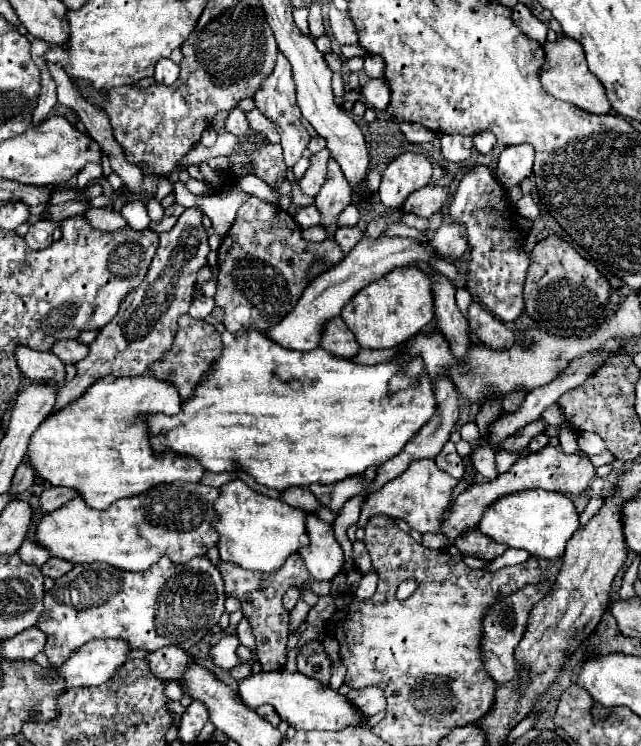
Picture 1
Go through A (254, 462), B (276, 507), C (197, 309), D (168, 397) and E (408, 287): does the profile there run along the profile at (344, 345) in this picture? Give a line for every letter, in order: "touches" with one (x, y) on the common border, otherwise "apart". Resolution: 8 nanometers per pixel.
A: touches (334, 354)
B: apart
C: apart
D: apart
E: touches (351, 331)

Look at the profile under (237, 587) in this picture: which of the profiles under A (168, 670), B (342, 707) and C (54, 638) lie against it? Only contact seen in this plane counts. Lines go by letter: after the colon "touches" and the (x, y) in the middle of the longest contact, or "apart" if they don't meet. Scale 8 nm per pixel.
A: apart
B: touches (273, 671)
C: touches (223, 582)

